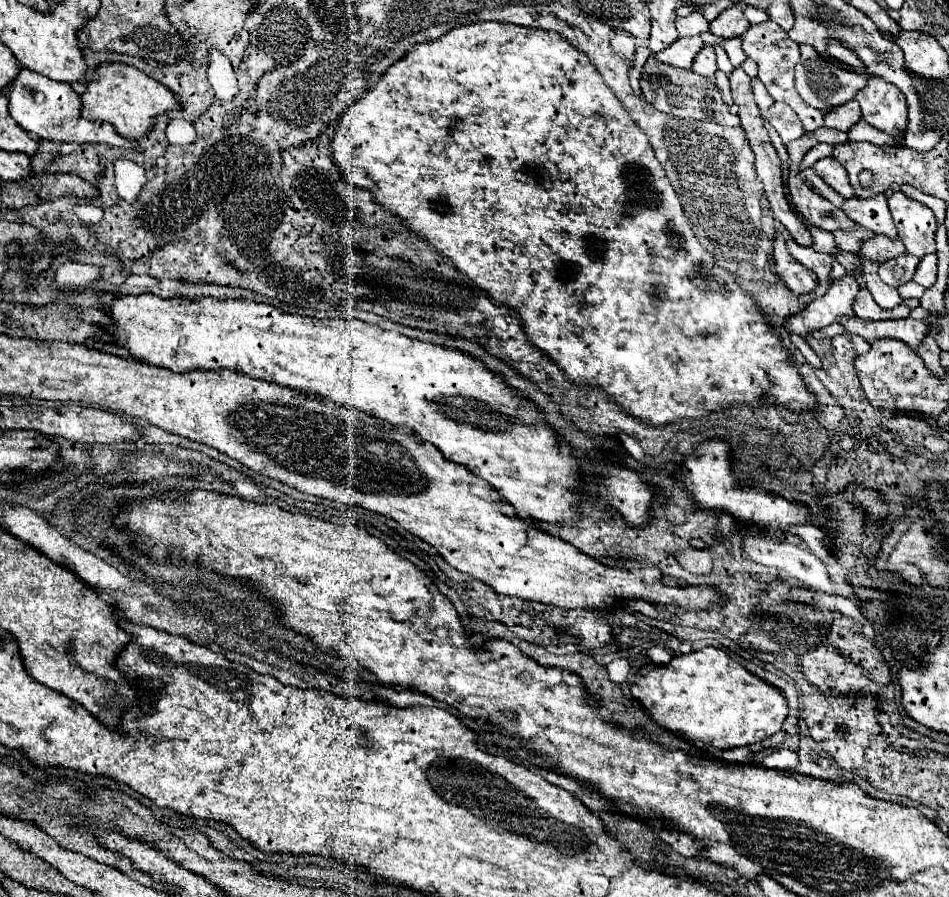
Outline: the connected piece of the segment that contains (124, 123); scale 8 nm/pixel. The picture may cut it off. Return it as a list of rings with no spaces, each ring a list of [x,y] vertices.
[[[102,63],[94,71],[94,79],[86,83],[86,91],[80,95],[82,117],[88,121],[110,121],[114,129],[126,137],[136,139],[148,133],[154,125],[154,115],[168,109],[178,109],[178,101],[170,89],[154,81],[140,69],[126,63]]]

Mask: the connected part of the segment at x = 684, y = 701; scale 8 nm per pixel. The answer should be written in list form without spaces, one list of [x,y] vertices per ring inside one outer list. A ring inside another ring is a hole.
[[[704,647],[702,651],[688,655],[676,655],[668,665],[658,665],[640,677],[630,691],[636,699],[642,701],[658,725],[672,733],[680,733],[690,741],[702,741],[704,745],[712,745],[716,749],[734,749],[760,743],[780,731],[784,719],[788,717],[788,703],[780,689],[744,669],[726,651],[716,647]]]

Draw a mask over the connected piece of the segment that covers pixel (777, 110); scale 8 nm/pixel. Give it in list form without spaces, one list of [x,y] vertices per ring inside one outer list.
[[[774,103],[770,109],[764,111],[764,119],[780,133],[784,143],[804,135],[802,121],[798,121],[798,115],[786,103]]]

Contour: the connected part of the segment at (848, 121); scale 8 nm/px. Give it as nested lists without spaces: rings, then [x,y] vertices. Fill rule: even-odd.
[[[848,101],[846,105],[840,105],[836,111],[826,113],[824,117],[826,117],[824,127],[838,129],[838,131],[848,131],[862,117],[862,113],[860,113],[858,101]]]

